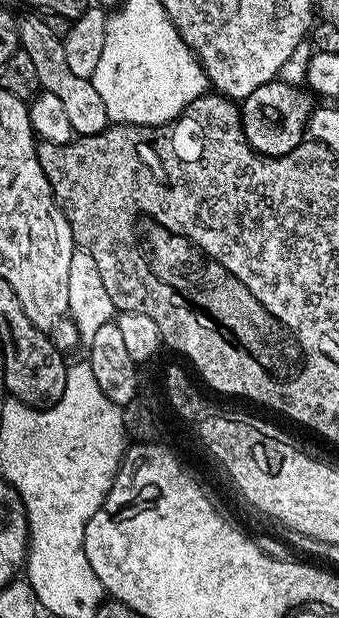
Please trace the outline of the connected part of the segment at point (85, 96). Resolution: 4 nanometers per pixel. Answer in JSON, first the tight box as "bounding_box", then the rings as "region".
{"bounding_box":[17,16,111,137],"region":[[[44,16],[21,17],[17,26],[17,35],[20,48],[31,55],[35,63],[35,75],[37,84],[42,90],[55,95],[63,102],[63,108],[67,114],[67,120],[71,123],[74,134],[77,137],[90,137],[96,133],[102,133],[108,129],[111,122],[107,115],[107,107],[103,107],[103,99],[99,99],[99,91],[95,91],[92,80],[87,77],[77,77],[67,67],[67,55],[65,54],[65,42],[47,22]]]}

